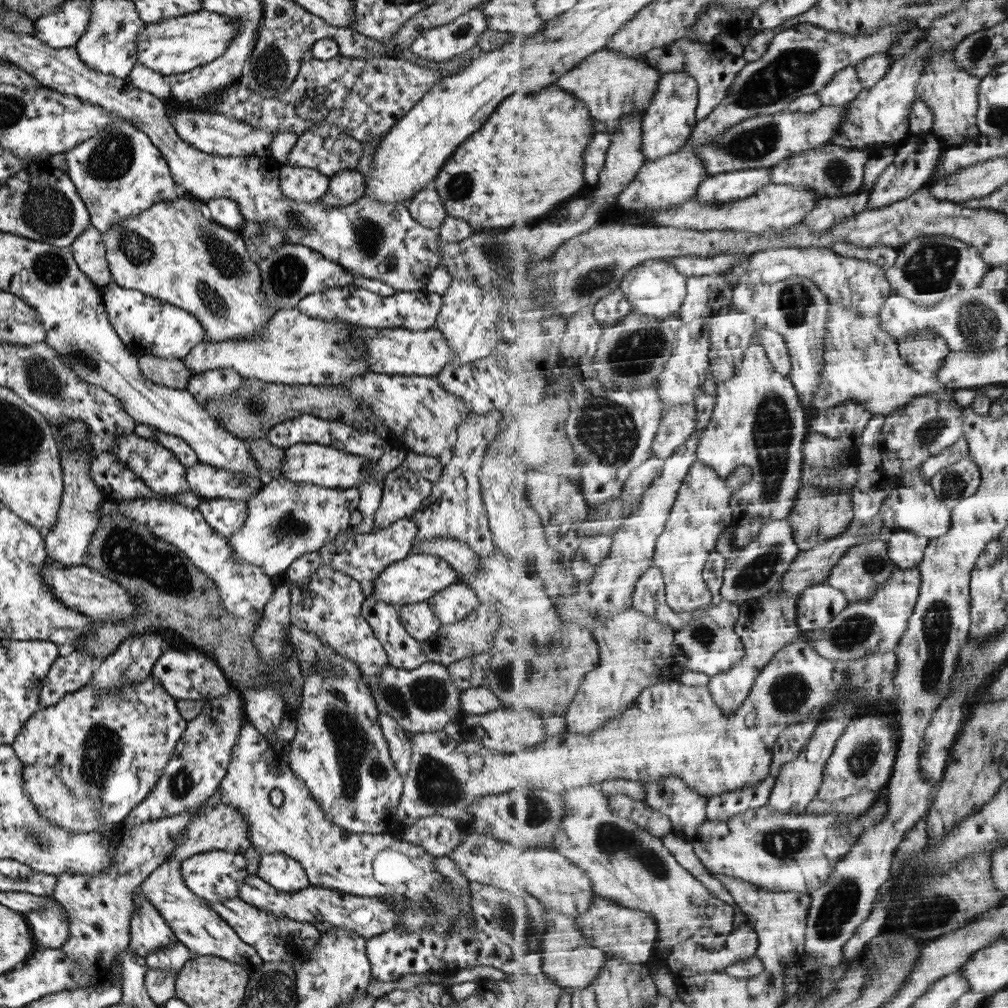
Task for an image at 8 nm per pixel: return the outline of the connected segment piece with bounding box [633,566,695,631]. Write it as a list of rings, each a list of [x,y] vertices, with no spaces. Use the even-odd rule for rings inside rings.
[[[649,567],[635,586],[633,607],[655,621],[682,630],[694,618],[693,612],[675,611],[667,602],[667,590],[663,571]]]

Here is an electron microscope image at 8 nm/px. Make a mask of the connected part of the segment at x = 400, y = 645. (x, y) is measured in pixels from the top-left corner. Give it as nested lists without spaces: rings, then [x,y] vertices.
[[[369,596],[361,604],[361,617],[381,643],[389,666],[393,669],[413,670],[429,661],[425,653],[421,653],[420,641],[409,637],[401,627],[399,610],[401,608],[387,606],[385,602]]]

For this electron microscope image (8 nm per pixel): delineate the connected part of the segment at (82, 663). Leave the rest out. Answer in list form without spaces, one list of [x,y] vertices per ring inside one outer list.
[[[75,651],[55,658],[41,682],[39,709],[53,706],[64,694],[86,686],[93,674],[93,659],[91,654]]]

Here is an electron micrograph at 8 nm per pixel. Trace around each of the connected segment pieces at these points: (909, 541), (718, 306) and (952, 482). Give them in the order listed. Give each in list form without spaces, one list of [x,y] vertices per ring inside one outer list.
[[[901,530],[889,532],[886,540],[891,561],[901,570],[917,568],[930,544],[928,538]]]
[[[725,275],[689,277],[687,292],[676,315],[685,325],[708,319],[733,302],[733,286]]]
[[[969,457],[942,468],[931,480],[938,499],[954,509],[958,502],[972,497],[982,485],[982,470]]]

